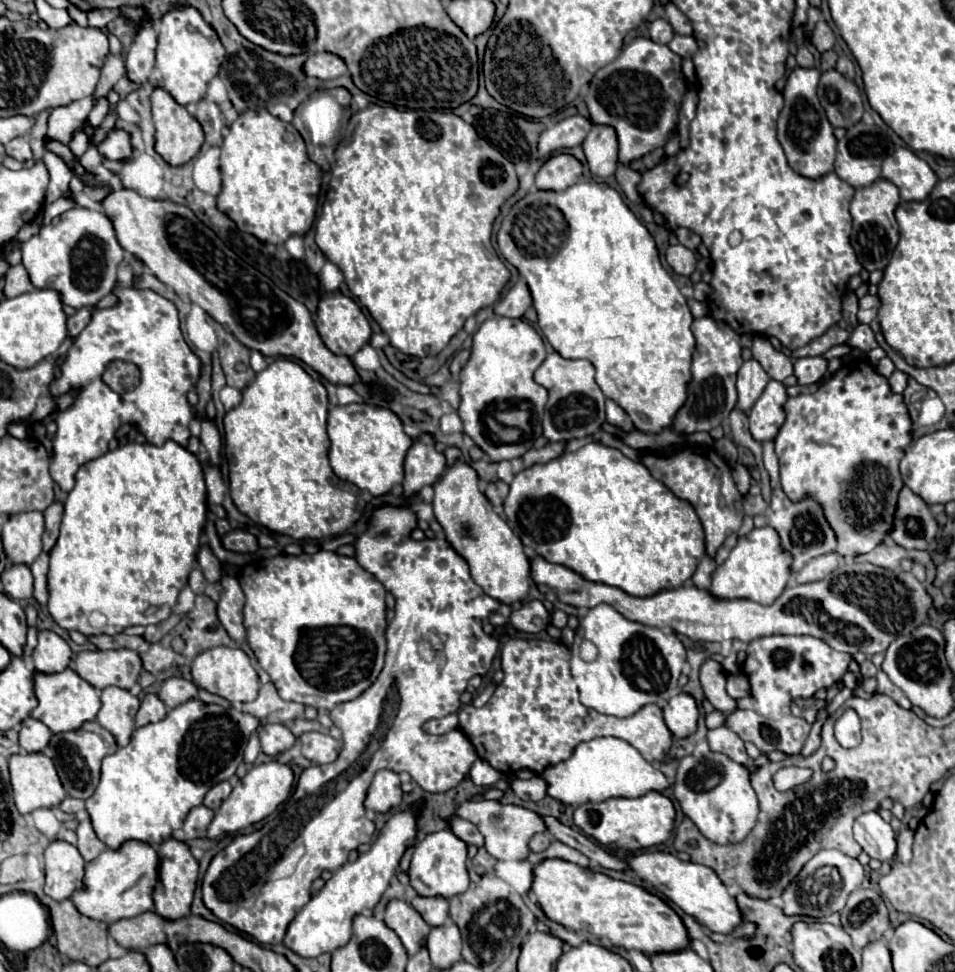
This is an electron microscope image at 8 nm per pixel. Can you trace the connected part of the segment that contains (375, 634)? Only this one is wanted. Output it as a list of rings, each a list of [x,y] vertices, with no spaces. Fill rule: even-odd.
[[[334,551],[298,557],[278,555],[244,565],[238,581],[246,595],[244,627],[248,645],[282,699],[330,711],[342,701],[356,699],[376,681],[386,653],[386,589],[354,557],[342,557]]]

